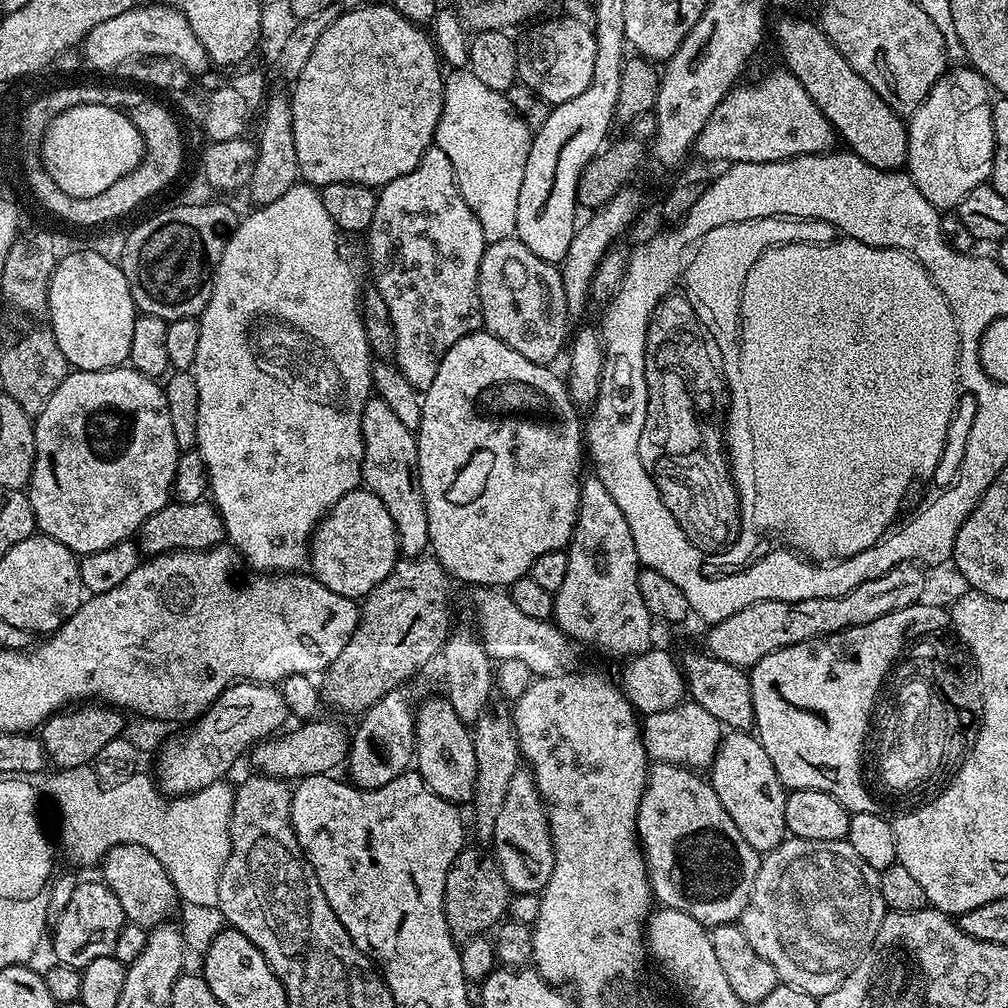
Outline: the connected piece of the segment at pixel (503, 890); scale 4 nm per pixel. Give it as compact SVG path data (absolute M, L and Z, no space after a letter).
M472 846L464 847L458 854L458 858L454 858L450 866L450 874L446 874L444 891L444 913L448 919L450 934L455 938L457 945L462 946L467 940L473 940L476 936L485 935L489 930L495 929L496 925L505 919L509 903L508 883L502 878L500 866L495 859L484 860L483 854L478 849Z

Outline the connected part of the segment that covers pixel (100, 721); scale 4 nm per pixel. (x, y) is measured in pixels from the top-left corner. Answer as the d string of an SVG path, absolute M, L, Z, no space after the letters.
M84 702L56 712L38 729L38 739L44 748L47 763L57 769L89 767L98 750L125 731L124 716L123 711L103 702Z

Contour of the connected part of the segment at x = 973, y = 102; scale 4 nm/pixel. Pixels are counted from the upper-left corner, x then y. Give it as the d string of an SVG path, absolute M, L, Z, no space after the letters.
M952 66L945 71L936 87L911 113L908 126L908 159L906 171L912 177L914 186L922 190L922 198L937 210L956 210L960 203L980 184L985 183L992 174L994 142L994 122L992 121L993 93L981 72L971 66Z

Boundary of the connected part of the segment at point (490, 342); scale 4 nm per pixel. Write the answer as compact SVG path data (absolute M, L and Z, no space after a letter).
M481 330L466 334L466 338L458 338L450 350L446 350L446 358L438 366L438 374L434 374L434 382L422 392L422 422L415 429L416 449L418 450L418 474L422 486L422 498L426 506L426 522L428 523L428 543L431 555L447 570L453 581L461 580L471 586L499 589L510 586L518 578L529 575L538 559L538 554L550 554L550 550L567 549L572 540L572 528L578 518L580 505L580 485L582 473L586 468L586 436L582 431L582 418L572 403L568 393L568 385L551 372L547 364L532 362L511 349L494 334Z

